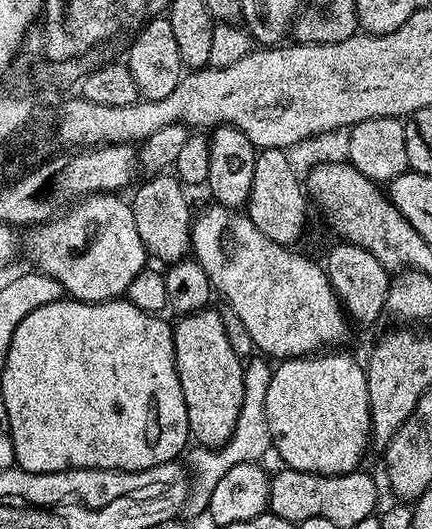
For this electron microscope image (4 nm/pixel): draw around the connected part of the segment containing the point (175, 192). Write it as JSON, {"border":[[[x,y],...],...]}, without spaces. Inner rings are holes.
{"border":[[[171,173],[154,174],[149,178],[130,198],[132,214],[135,218],[135,227],[139,232],[139,237],[143,241],[145,252],[148,256],[153,256],[164,264],[170,265],[176,261],[184,260],[192,248],[192,218],[193,211],[189,209],[189,203],[185,197],[186,190],[176,176]]]}

